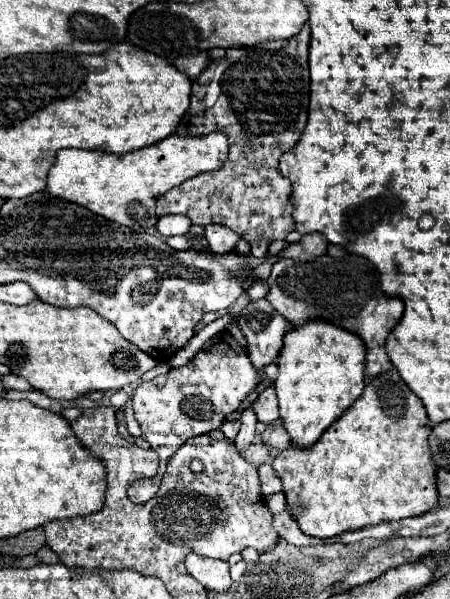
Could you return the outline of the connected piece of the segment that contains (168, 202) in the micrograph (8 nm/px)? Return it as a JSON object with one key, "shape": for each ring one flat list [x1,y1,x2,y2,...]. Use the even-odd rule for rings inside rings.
{"shape":[[304,28,290,38,290,46,272,50,260,46,234,46,226,50,226,56,218,62,212,62,192,84,192,104,184,118,180,120,176,134,178,136,206,136,210,132,224,132,228,136,228,158,222,168,194,176,180,184,180,188,172,188,156,200,156,214,184,214,192,224,208,226,212,222,224,224,232,228,242,240,254,242,258,238,266,240,284,240,294,228,296,222,292,218,292,184,278,170,280,156,292,150,304,128,308,116,308,96,310,96,310,74,308,74,308,44,310,44,310,28]]}

